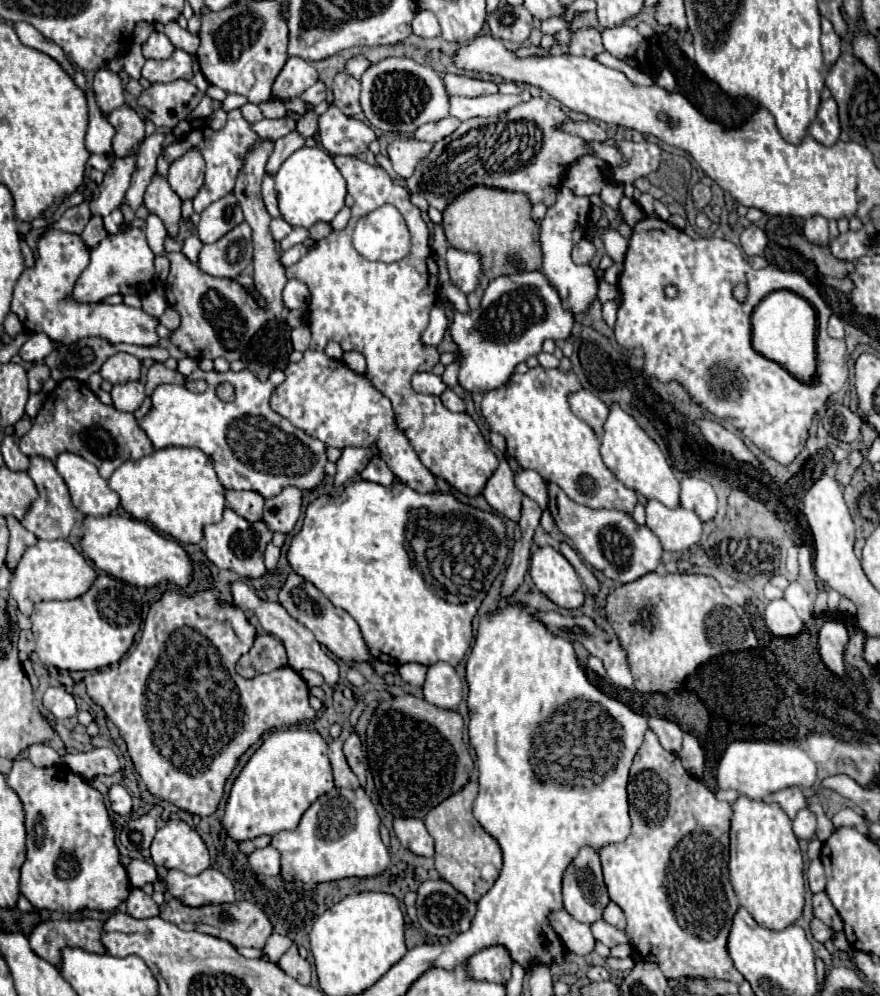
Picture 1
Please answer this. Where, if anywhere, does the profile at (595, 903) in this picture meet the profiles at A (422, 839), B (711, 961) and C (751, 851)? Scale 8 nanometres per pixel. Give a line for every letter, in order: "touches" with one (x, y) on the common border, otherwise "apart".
A: apart
B: touches (602, 876)
C: apart

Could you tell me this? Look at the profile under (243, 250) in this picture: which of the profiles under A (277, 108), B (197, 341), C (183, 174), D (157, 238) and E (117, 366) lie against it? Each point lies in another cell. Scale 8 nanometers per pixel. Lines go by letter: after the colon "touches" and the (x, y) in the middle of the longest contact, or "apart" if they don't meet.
A: apart
B: touches (213, 275)
C: apart
D: apart
E: apart

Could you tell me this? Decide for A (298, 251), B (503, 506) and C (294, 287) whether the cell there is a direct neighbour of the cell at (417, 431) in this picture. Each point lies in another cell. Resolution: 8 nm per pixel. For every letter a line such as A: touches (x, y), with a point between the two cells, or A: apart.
A: touches (301, 257)
B: touches (489, 477)
C: touches (307, 289)

